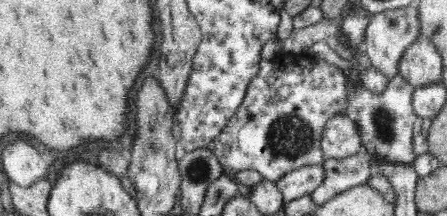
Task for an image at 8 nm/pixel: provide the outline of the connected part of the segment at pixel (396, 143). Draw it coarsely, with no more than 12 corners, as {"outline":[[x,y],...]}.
{"outline":[[346,84],[347,116],[379,163],[413,165],[414,86]]}

